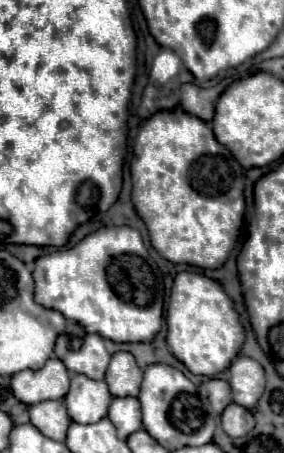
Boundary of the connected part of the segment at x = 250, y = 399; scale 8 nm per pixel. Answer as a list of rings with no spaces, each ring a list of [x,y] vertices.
[[[238,356],[230,364],[228,372],[230,372],[228,382],[232,386],[232,400],[240,406],[254,408],[264,392],[266,384],[264,368],[248,356]]]

